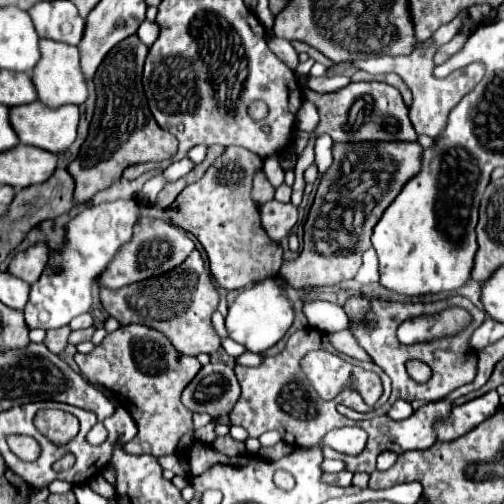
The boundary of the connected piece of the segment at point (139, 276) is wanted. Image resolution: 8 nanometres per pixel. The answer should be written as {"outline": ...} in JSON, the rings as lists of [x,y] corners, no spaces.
{"outline":[[[141,217],[139,225],[135,225],[133,229],[131,241],[123,245],[123,249],[119,249],[119,253],[115,255],[115,261],[111,261],[111,265],[107,267],[107,273],[103,273],[103,277],[99,279],[99,285],[107,289],[119,289],[149,277],[163,275],[175,269],[177,265],[181,265],[193,249],[195,249],[193,239],[187,237],[187,233],[181,227],[175,227],[173,223],[167,223],[163,219]]]}

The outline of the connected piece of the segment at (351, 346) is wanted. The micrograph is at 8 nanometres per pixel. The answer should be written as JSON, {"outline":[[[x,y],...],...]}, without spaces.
{"outline":[[[339,331],[339,333],[331,333],[331,343],[335,345],[335,349],[339,349],[341,353],[357,359],[357,361],[371,361],[371,357],[367,357],[367,351],[357,343],[357,339],[351,335],[351,331]]]}

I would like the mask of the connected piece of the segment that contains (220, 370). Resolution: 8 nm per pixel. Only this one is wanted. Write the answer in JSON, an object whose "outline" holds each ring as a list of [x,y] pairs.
{"outline":[[[213,361],[193,377],[181,395],[181,403],[191,413],[207,413],[213,419],[229,415],[235,401],[241,395],[239,381],[229,365],[223,361]]]}

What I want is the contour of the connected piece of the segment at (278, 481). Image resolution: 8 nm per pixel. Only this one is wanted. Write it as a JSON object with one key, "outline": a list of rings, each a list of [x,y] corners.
{"outline":[[[279,469],[279,471],[275,471],[275,485],[277,487],[281,487],[281,489],[293,489],[293,485],[295,485],[295,481],[293,481],[293,475],[289,473],[289,471],[283,471],[283,469]]]}

